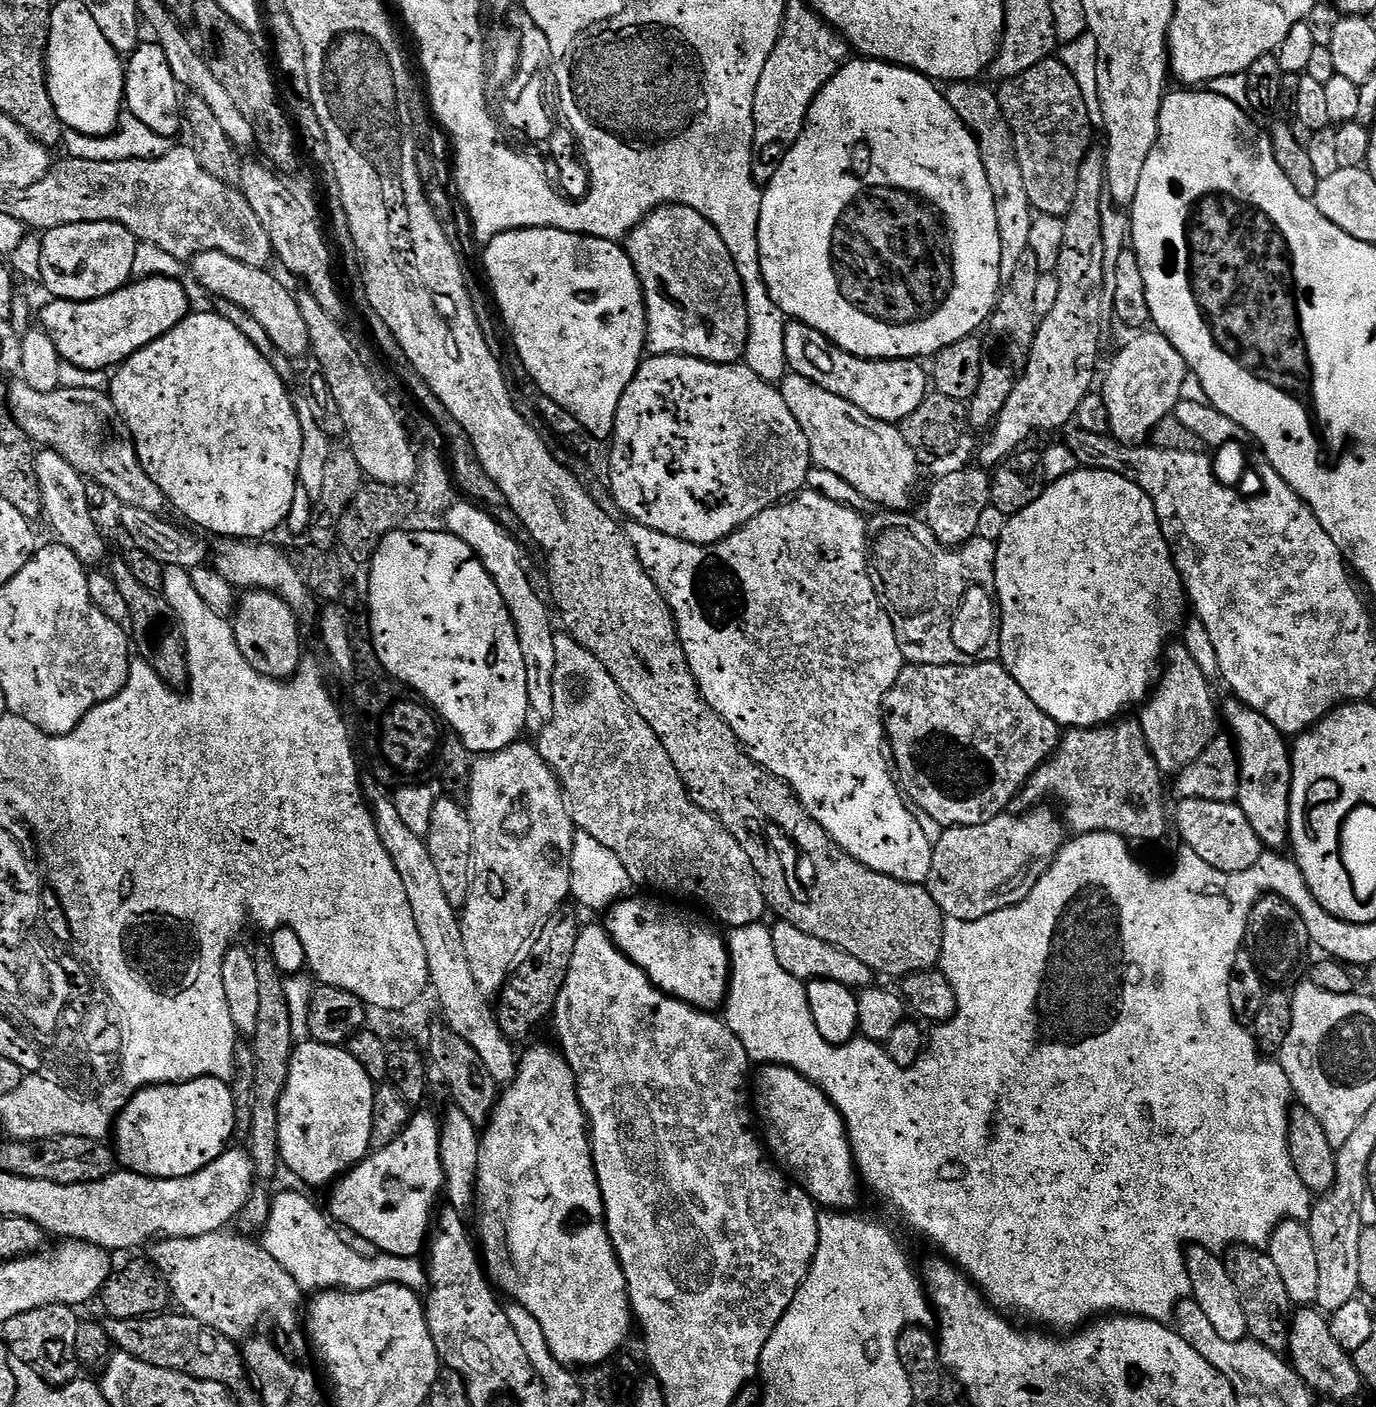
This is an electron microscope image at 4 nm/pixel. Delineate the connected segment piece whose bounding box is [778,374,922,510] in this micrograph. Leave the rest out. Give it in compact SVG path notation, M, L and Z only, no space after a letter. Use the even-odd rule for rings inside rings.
M795 374L785 375L778 387L782 398L786 398L786 406L790 406L790 414L798 418L806 442L810 442L815 467L830 470L830 474L838 474L842 482L850 482L858 494L870 498L873 506L884 510L909 507L908 499L922 464L914 450L906 446L906 438L902 438L895 423L870 418L870 414L846 402L846 398L838 398L838 394L830 394L830 390L822 390L822 386Z

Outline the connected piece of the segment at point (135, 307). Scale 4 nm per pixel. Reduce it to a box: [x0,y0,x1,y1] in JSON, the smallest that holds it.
[38,276,190,370]

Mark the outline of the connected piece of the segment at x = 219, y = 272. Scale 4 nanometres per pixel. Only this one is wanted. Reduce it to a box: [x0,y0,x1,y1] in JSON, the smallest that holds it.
[190,252,308,358]

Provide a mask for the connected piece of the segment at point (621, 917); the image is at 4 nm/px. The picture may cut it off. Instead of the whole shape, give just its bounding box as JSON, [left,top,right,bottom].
[606,899,732,1009]

